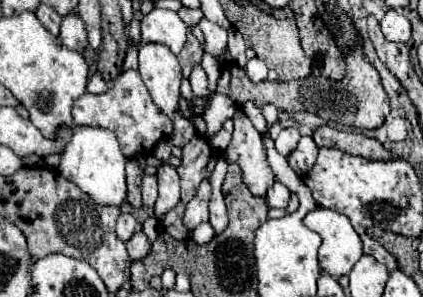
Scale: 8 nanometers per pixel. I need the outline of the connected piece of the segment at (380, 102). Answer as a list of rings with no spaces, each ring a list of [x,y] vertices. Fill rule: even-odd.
[[[351,51],[345,57],[347,63],[347,73],[341,81],[331,81],[325,77],[305,77],[299,81],[289,81],[289,83],[271,83],[271,81],[261,81],[253,83],[245,69],[235,65],[235,63],[225,63],[221,69],[221,75],[217,79],[217,93],[223,93],[235,101],[237,107],[243,107],[245,101],[253,101],[257,107],[263,107],[267,103],[275,105],[281,111],[287,113],[297,113],[297,111],[309,111],[315,113],[327,121],[335,121],[347,127],[357,127],[357,129],[377,129],[383,125],[385,117],[389,115],[389,101],[387,93],[381,85],[381,77],[377,69],[363,57],[361,51]]]

